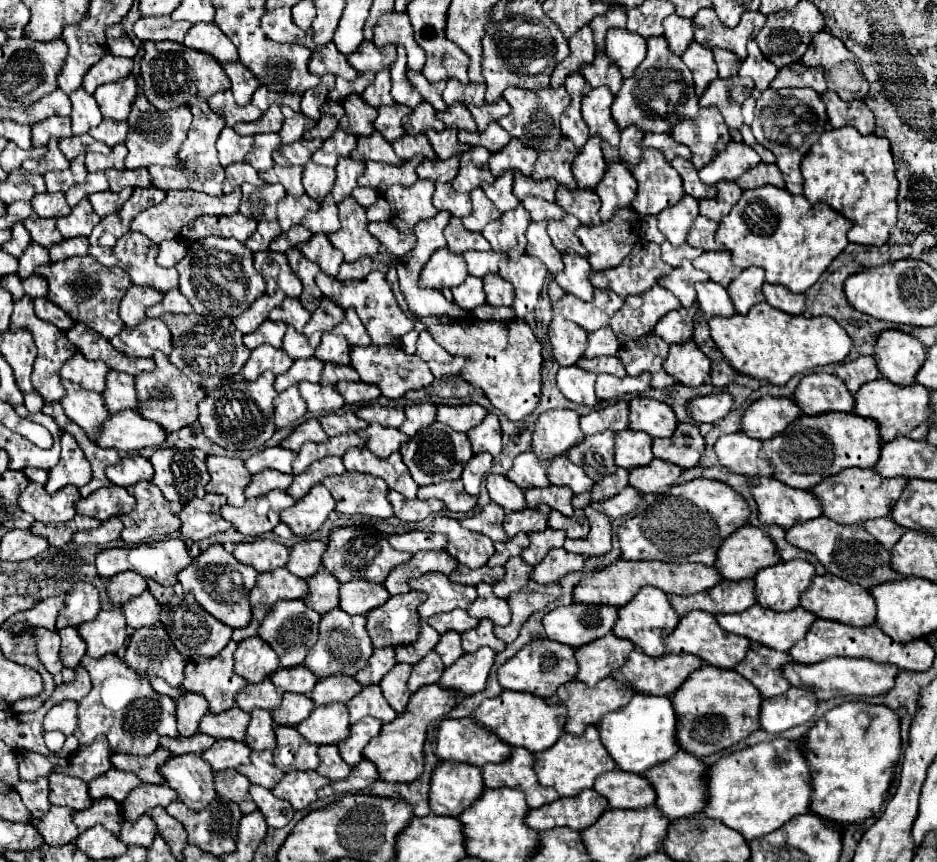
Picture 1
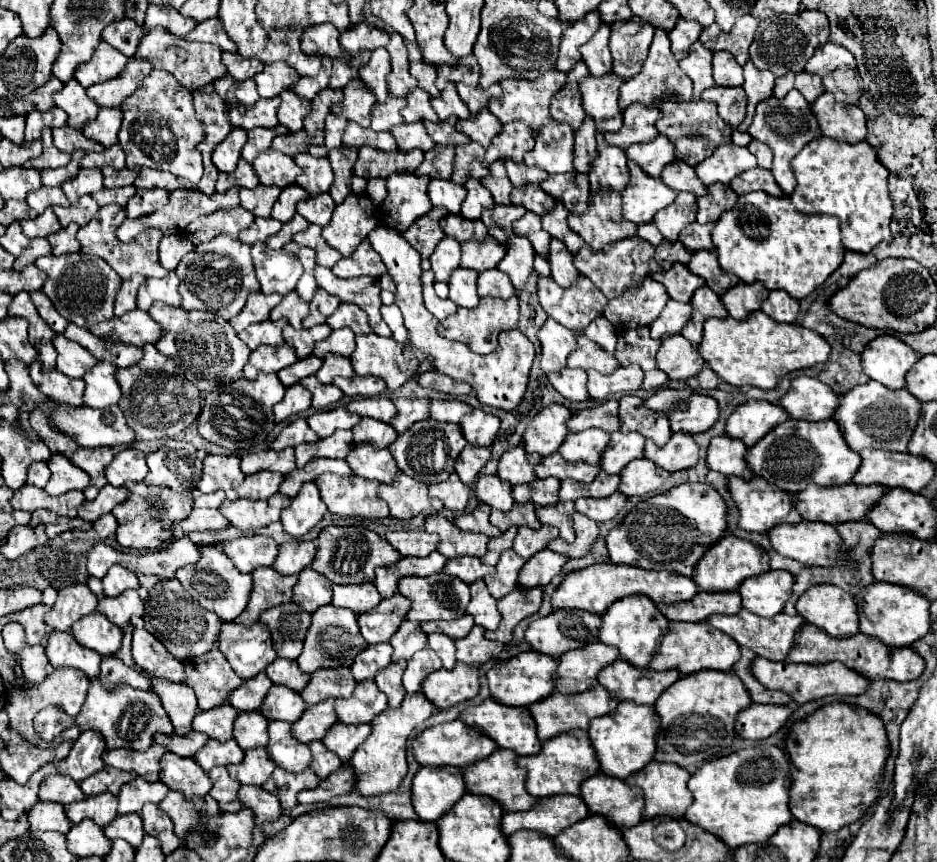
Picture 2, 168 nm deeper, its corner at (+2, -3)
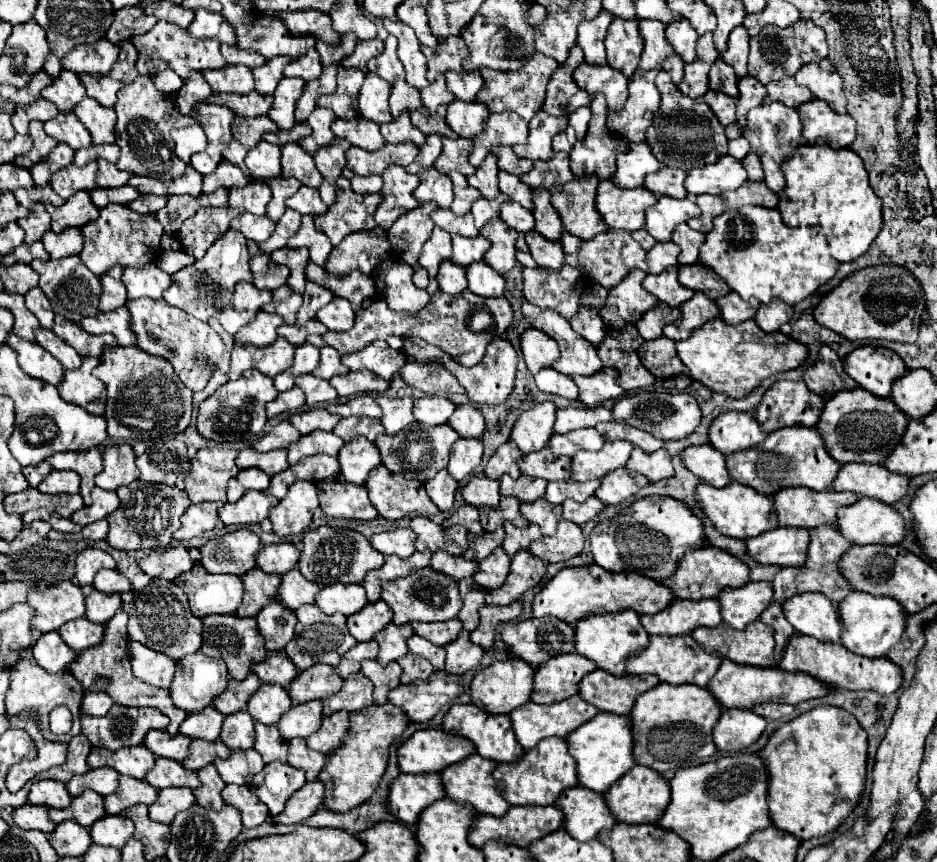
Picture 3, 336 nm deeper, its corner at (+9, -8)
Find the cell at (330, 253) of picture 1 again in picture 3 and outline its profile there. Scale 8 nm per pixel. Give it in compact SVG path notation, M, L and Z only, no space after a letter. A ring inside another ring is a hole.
M311 214L303 216L301 228L297 230L295 236L291 236L291 240L289 240L287 246L291 246L291 248L301 248L301 246L305 246L305 248L309 250L309 258L311 258L315 264L319 264L319 266L325 266L327 256L329 256L329 252L331 252L331 242L329 242L329 238L315 228Z

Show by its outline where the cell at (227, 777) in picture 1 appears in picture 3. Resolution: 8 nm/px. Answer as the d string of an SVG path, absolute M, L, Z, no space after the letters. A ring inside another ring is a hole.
M209 764L209 766L205 766L197 772L197 778L201 782L193 790L197 804L203 806L203 808L215 808L215 810L223 808L225 804L223 804L223 798L221 798L221 790L225 788L225 782L221 780L217 768L213 764Z

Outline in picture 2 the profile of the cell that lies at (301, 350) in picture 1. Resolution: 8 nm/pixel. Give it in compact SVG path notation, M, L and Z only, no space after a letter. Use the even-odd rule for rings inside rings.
M290 325L284 327L284 341L286 341L290 347L294 347L298 359L306 359L306 357L312 353L312 349L314 349L312 333L310 333L310 331L304 331L304 329L296 331L296 329L290 327Z

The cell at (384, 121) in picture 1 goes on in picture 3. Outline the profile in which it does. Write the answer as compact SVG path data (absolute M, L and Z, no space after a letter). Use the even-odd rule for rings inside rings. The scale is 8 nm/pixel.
M369 72L363 88L359 92L359 112L363 118L373 120L377 124L385 124L391 122L391 114L389 114L389 82L379 78L375 72Z

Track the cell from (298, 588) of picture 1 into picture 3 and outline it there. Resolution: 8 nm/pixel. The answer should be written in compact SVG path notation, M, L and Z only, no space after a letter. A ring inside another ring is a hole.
M259 568L241 576L243 582L243 602L237 608L237 616L257 616L257 612L277 598L277 588L281 584L281 576L265 574Z

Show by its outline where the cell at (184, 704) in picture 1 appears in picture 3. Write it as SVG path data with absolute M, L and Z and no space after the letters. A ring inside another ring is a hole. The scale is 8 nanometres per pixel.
M121 608L107 624L105 624L105 634L103 634L103 640L101 644L93 646L93 648L87 648L83 652L79 652L77 660L73 664L69 664L69 672L79 680L79 684L83 686L83 690L91 690L91 686L95 684L97 678L107 678L109 684L105 686L105 692L111 696L111 700L119 706L151 706L151 708L157 708L161 710L171 722L167 726L167 732L171 736L179 734L179 726L181 722L185 720L187 712L177 708L171 698L169 698L169 692L163 690L163 688L155 688L151 684L145 684L141 682L139 678L133 676L131 672L131 664L129 664L129 654L127 654L127 642L129 642L129 636L127 636L127 612Z

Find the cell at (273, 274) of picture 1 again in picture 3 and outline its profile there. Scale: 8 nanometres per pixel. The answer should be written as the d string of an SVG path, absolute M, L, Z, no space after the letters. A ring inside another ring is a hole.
M247 240L247 248L249 248L249 256L251 256L249 262L251 262L251 272L253 272L253 284L257 288L275 290L287 282L289 272L285 266L275 264L269 254L259 252L257 244L251 240Z

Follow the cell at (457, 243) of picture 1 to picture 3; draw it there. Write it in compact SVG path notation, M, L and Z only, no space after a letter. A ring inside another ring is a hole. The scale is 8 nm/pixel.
M437 208L431 212L431 218L433 222L443 228L445 232L449 234L461 234L461 236L469 236L469 238L475 238L479 236L479 230L475 228L473 220L471 220L471 214L463 214L463 216L457 216L453 214L451 210L445 210L445 208Z

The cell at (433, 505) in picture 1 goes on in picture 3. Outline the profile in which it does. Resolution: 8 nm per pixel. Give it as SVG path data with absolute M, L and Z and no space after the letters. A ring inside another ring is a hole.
M383 464L369 472L365 486L371 504L379 516L387 520L399 520L409 514L431 518L439 512L419 480L407 480L403 474L393 474Z

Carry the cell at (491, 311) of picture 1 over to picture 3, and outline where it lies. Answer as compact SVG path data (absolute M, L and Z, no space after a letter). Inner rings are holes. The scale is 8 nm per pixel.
M437 290L431 296L429 304L417 314L393 312L387 306L387 302L383 298L379 298L369 308L357 312L355 326L349 332L327 332L323 336L309 336L307 342L317 346L317 348L331 346L339 354L351 354L351 352L363 350L365 346L373 344L375 340L385 340L391 334L401 336L401 338L421 338L421 340L433 344L433 346L441 348L443 352L447 352L461 366L471 368L471 366L479 364L487 344L495 336L503 336L505 334L507 326L511 324L511 318L513 318L513 312L511 312L511 306L509 306L507 298L481 298L481 296L475 296L471 290L465 290L465 292L457 294L457 296L447 296L445 292ZM479 312L487 312L489 324L485 326L485 330L475 332L471 328L471 322L475 320L475 314L479 314Z

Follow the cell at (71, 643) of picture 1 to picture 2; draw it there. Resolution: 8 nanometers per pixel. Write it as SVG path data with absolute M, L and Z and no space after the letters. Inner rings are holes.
M54 631L46 645L46 655L50 659L50 665L54 669L60 667L74 667L84 671L88 677L94 677L100 673L100 655L94 655L94 651L84 649L76 643L72 633L58 633Z

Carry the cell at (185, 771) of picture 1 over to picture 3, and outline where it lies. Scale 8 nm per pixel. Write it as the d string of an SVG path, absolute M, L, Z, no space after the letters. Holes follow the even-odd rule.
M157 758L155 766L147 772L145 782L153 784L155 788L165 788L165 786L187 786L187 788L197 788L199 780L193 770L183 768L175 760L163 760Z

